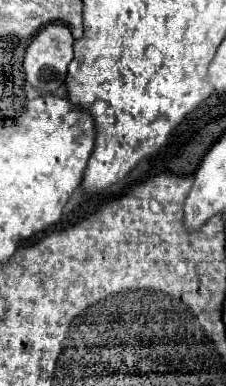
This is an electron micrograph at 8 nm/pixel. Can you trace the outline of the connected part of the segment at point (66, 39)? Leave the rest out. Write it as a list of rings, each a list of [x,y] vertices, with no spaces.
[[[49,24],[27,46],[23,62],[27,82],[41,92],[55,92],[65,82],[71,60],[71,30],[63,24]]]

